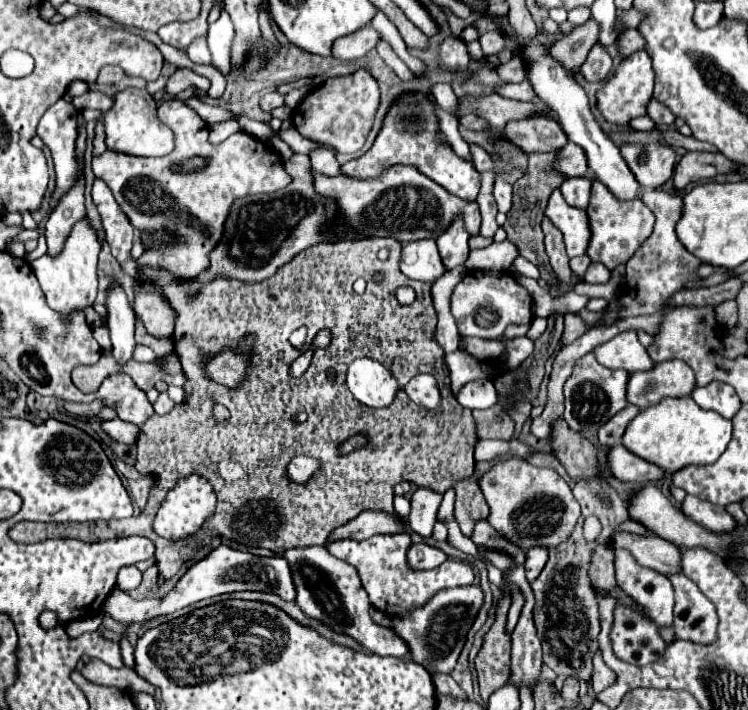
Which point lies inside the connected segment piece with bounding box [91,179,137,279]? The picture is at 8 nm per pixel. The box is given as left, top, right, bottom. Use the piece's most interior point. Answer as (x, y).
(119, 231)

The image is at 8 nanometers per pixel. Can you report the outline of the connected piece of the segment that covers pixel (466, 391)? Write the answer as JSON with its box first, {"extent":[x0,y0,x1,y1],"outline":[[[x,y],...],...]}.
{"extent":[457,379,497,409],"outline":[[[491,379],[469,381],[457,393],[457,401],[467,409],[489,409],[489,407],[493,407],[497,401],[493,381]]]}

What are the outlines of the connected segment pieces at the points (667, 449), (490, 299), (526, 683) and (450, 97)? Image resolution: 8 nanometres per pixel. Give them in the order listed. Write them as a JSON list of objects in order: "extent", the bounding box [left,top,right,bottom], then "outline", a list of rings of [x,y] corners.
[{"extent":[623,397,731,473],"outline":[[[691,397],[665,399],[661,405],[653,405],[641,411],[629,425],[623,437],[623,445],[645,461],[659,465],[661,469],[675,473],[685,465],[715,463],[731,441],[731,421],[713,411],[703,411]]]},{"extent":[451,271,533,337],"outline":[[[471,271],[451,295],[451,313],[463,337],[501,337],[507,325],[525,325],[533,319],[533,297],[507,271]]]},{"extent":[479,549,541,691],"outline":[[[479,549],[479,553],[483,557],[487,557],[495,567],[499,567],[503,573],[509,571],[509,579],[511,583],[515,583],[523,597],[525,597],[525,605],[523,605],[523,611],[521,611],[521,617],[519,617],[519,623],[513,631],[513,649],[511,649],[511,679],[509,683],[515,685],[517,689],[521,687],[529,687],[531,691],[535,689],[535,685],[539,683],[539,675],[541,675],[541,641],[537,637],[537,631],[535,631],[535,625],[533,625],[533,591],[531,591],[531,585],[527,583],[525,579],[525,569],[519,565],[513,565],[513,559],[505,553],[499,553],[499,551],[489,551],[489,549]]]},{"extent":[431,83,457,113],"outline":[[[433,83],[431,85],[431,93],[435,95],[435,99],[437,99],[437,103],[447,111],[447,113],[453,113],[453,109],[457,107],[457,95],[453,93],[453,89],[451,89],[451,85],[447,85],[447,83]]]}]

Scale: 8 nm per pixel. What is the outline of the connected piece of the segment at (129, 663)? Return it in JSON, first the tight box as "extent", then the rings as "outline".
{"extent":[119,633,133,667],"outline":[[[123,633],[119,645],[121,645],[121,655],[123,655],[125,667],[133,667],[133,647],[131,647],[129,641],[127,641],[127,633]]]}

